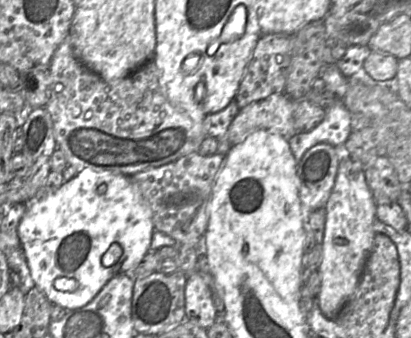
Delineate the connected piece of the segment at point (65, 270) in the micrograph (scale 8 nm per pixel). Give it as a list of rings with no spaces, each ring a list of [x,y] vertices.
[[[85,168],[73,179],[65,182],[55,193],[39,196],[35,200],[30,201],[31,203],[18,225],[18,237],[35,286],[46,295],[53,305],[59,305],[67,310],[85,306],[92,301],[110,279],[118,274],[132,272],[139,265],[144,256],[149,251],[152,251],[150,247],[152,235],[155,231],[153,213],[129,176],[116,172],[93,171],[92,169]]]

